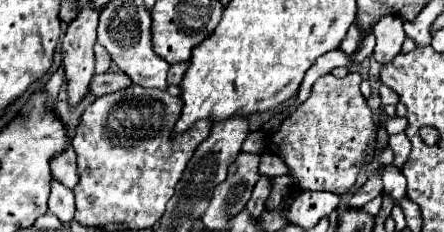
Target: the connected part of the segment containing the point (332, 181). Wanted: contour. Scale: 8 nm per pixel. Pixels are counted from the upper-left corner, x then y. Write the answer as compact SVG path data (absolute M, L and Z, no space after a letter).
M330 73L322 75L314 83L310 97L302 105L298 105L298 109L280 123L280 127L270 135L270 141L268 141L268 133L264 135L266 149L268 149L268 145L274 147L270 151L286 163L288 175L294 179L296 189L330 191L330 193L342 195L342 193L350 191L352 185L356 183L356 175L364 165L364 157L368 155L368 149L376 149L376 141L378 141L378 131L376 131L376 123L372 119L372 111L360 93L360 81L362 81L362 77L358 73L348 73L344 79L338 79Z

